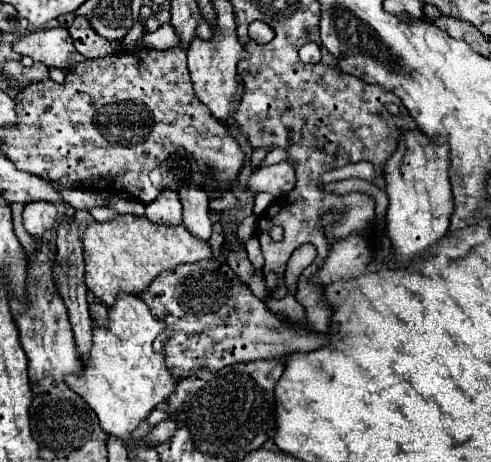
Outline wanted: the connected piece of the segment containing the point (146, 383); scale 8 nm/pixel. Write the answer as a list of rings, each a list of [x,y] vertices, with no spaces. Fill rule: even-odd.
[[[120,292],[116,302],[108,308],[108,324],[92,324],[92,348],[88,352],[88,362],[78,374],[64,376],[64,382],[94,408],[104,432],[122,438],[126,444],[160,444],[170,440],[176,430],[174,420],[168,418],[160,422],[160,426],[156,426],[144,440],[132,440],[132,432],[148,416],[148,410],[164,402],[176,388],[176,380],[172,380],[168,368],[164,366],[162,352],[152,350],[152,342],[162,330],[164,324],[152,318],[148,306],[138,296]]]

